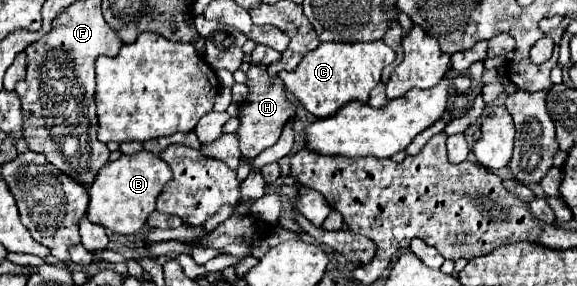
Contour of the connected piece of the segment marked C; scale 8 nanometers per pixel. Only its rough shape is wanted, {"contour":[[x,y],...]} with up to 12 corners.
{"contour":[[321,42],[285,88],[317,118],[367,102],[383,42]]}

